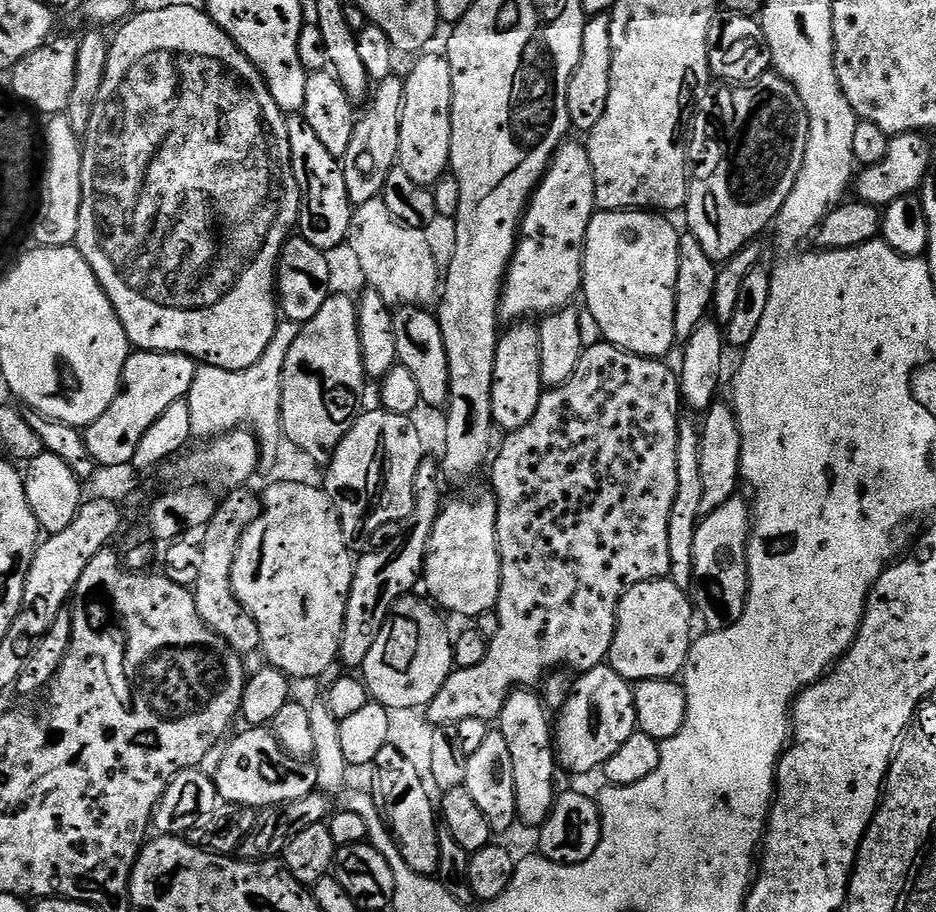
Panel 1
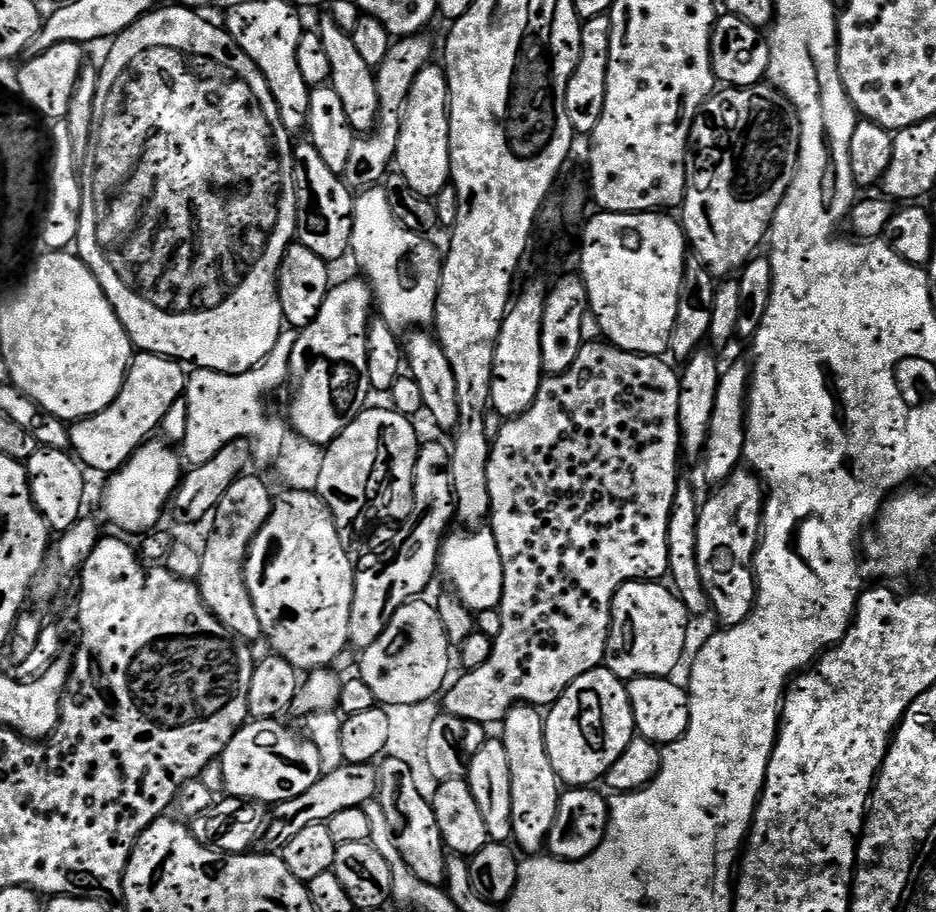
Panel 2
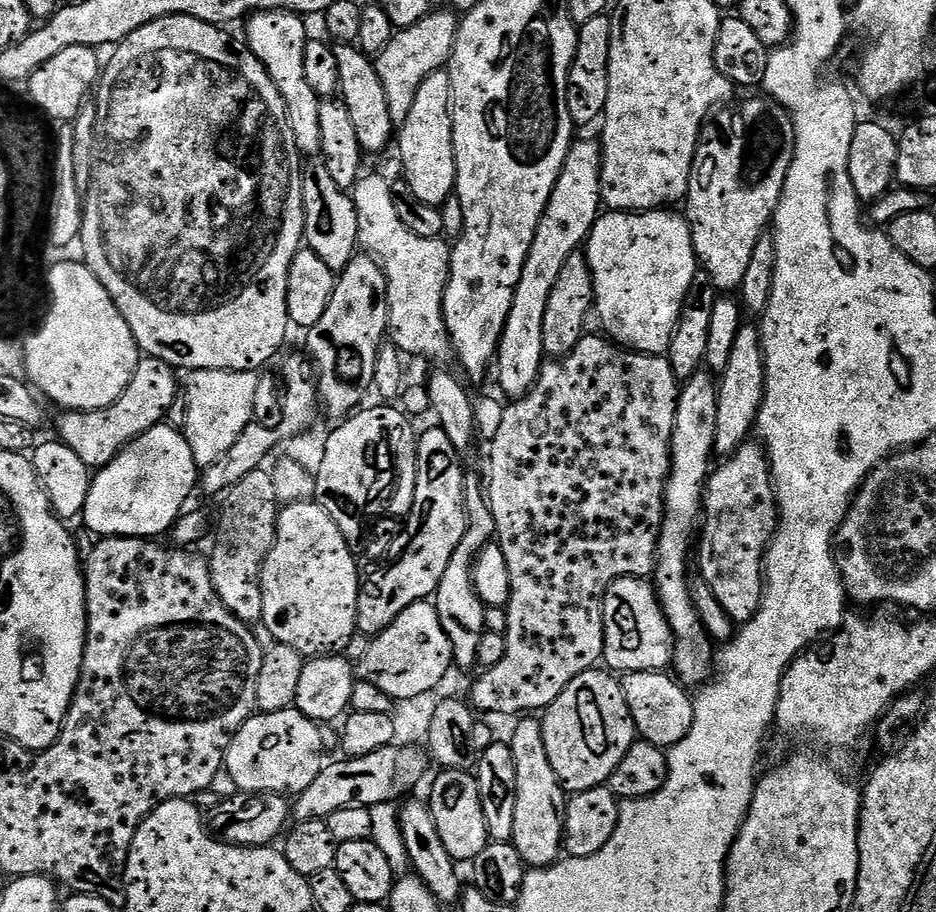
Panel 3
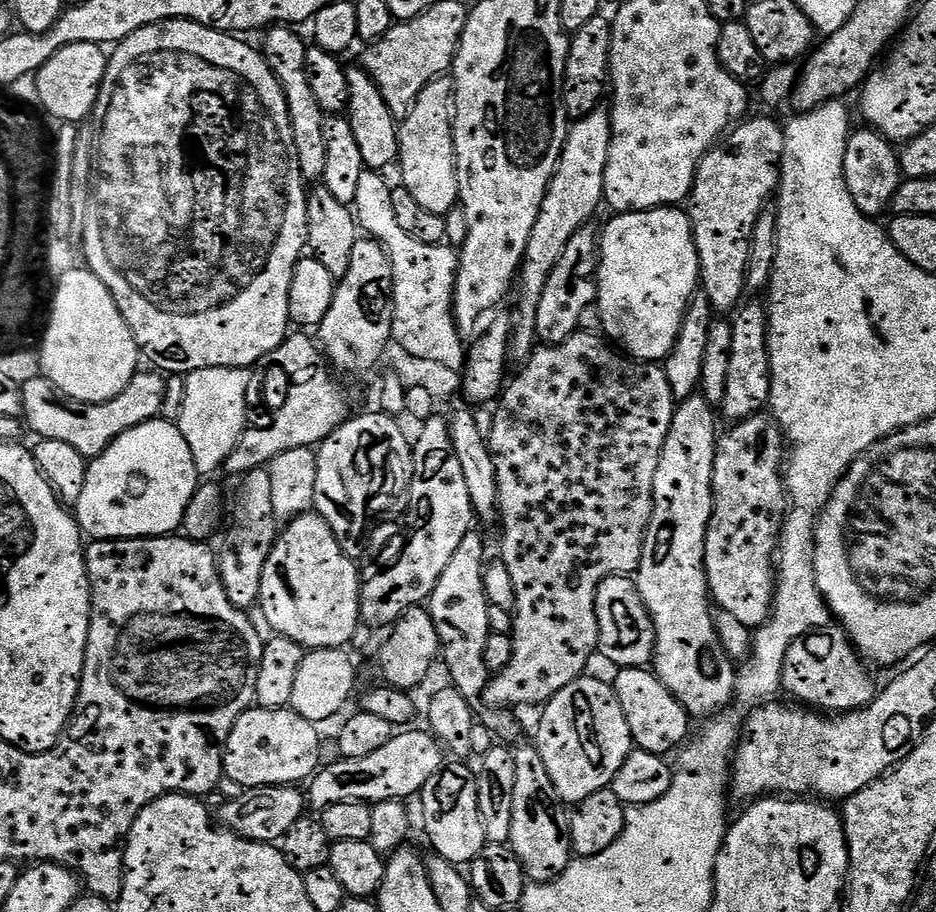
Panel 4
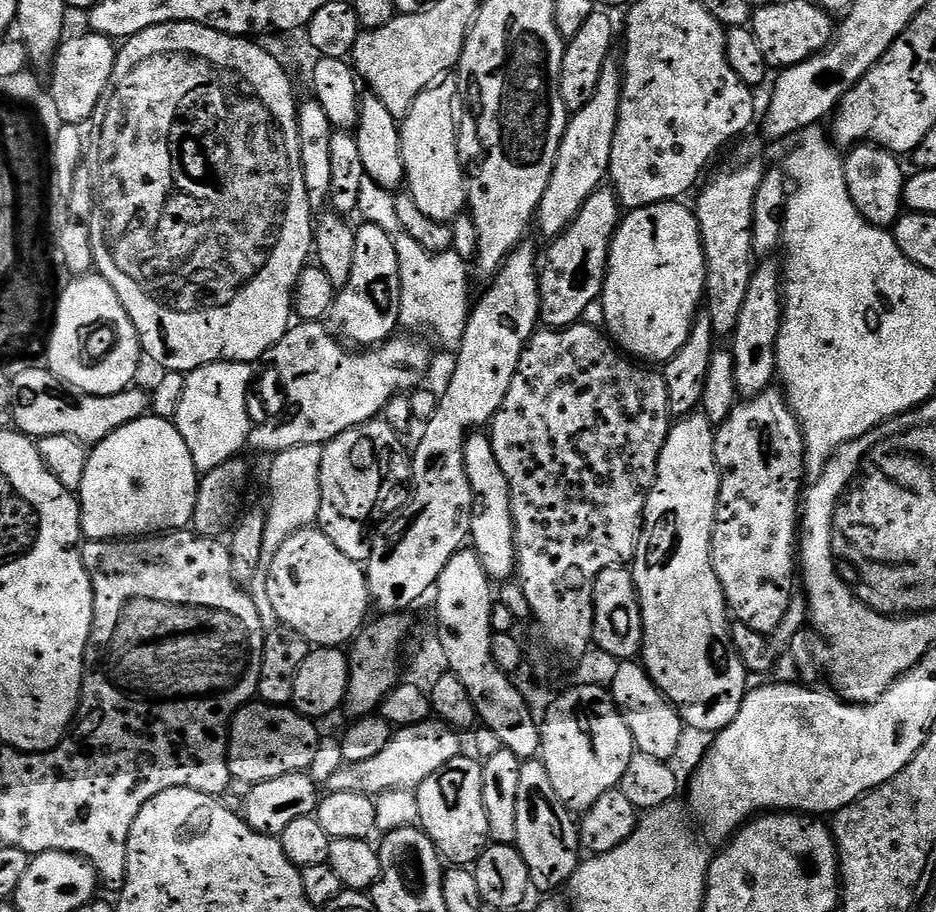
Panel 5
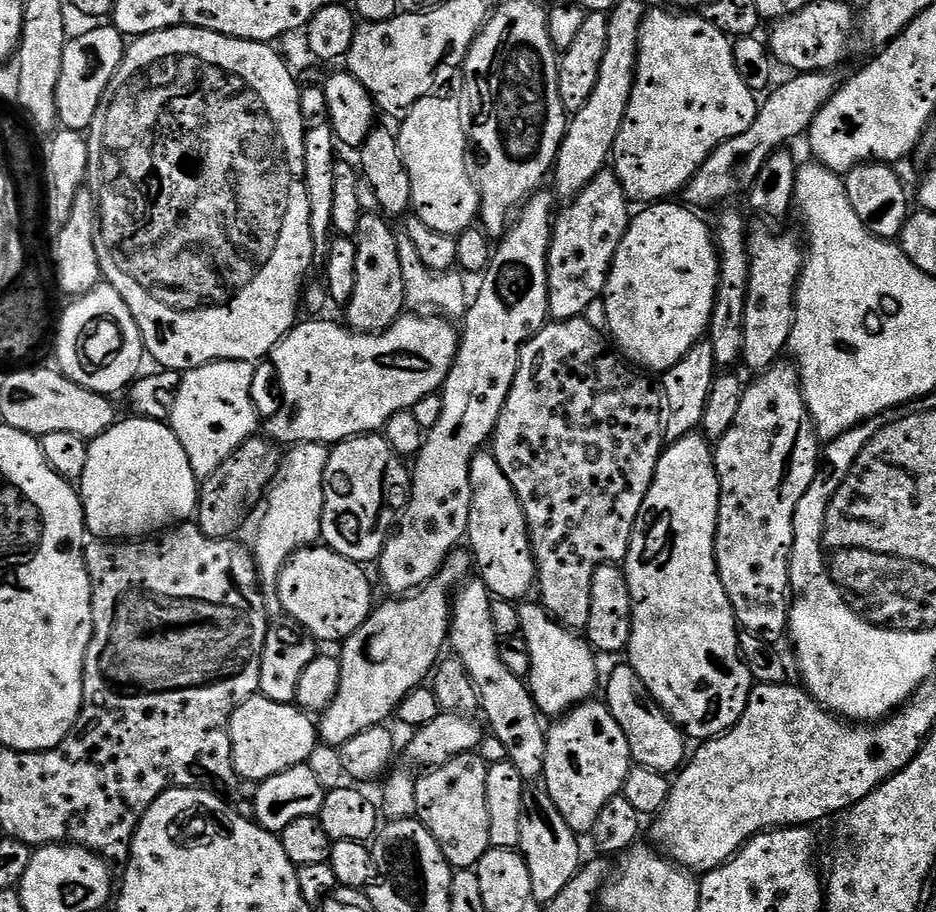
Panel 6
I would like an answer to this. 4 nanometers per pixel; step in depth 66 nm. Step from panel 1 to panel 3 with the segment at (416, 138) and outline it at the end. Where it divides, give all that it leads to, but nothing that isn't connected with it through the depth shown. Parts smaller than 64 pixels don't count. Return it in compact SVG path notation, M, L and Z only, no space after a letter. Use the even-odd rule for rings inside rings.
M447 71L430 74L414 94L414 106L406 122L399 125L400 160L404 163L403 179L422 198L422 202L441 206L456 190L456 159L452 145L452 95Z

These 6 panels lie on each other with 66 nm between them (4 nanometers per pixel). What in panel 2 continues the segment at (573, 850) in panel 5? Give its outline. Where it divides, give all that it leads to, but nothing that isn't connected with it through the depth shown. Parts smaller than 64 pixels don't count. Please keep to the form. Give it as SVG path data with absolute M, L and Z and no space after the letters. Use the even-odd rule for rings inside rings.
M516 704L502 721L502 739L510 761L510 790L514 798L512 840L520 843L519 851L536 854L548 843L548 835L558 814L562 785L546 746L545 713L535 704Z

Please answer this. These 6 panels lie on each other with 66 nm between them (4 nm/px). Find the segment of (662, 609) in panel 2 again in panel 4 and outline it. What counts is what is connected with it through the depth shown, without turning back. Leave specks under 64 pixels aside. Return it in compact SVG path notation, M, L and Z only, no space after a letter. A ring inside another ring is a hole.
M622 575L611 576L602 581L596 595L596 613L600 635L598 652L601 657L604 655L610 663L616 664L617 669L642 668L653 663L656 654L656 631L636 588L635 579Z

